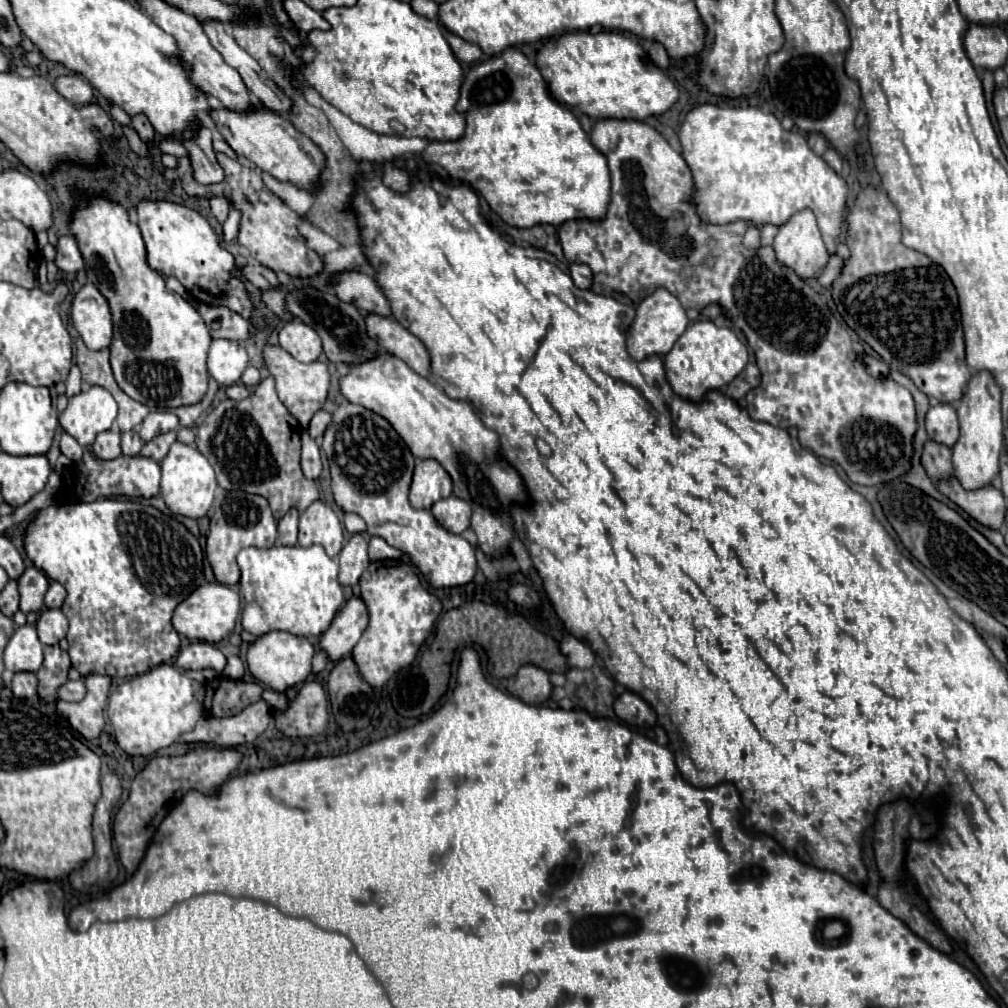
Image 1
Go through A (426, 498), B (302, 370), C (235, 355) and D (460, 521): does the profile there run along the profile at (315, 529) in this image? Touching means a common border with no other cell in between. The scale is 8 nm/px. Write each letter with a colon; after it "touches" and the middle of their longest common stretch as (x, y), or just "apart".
A: apart
B: apart
C: apart
D: apart

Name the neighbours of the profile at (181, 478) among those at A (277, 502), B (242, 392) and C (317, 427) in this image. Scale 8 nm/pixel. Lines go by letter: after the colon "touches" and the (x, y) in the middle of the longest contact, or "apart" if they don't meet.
A: touches (209, 464)
B: apart
C: apart

